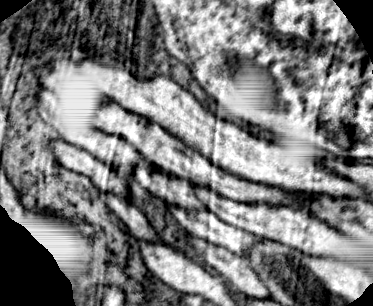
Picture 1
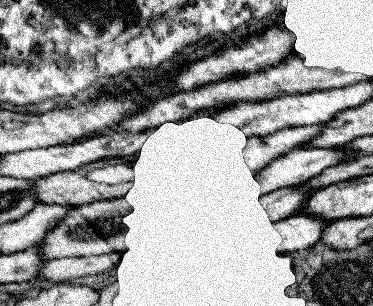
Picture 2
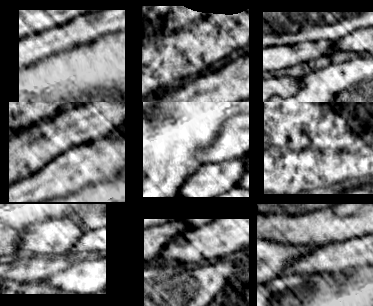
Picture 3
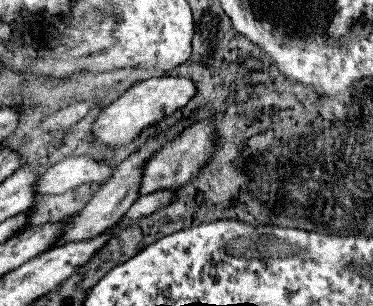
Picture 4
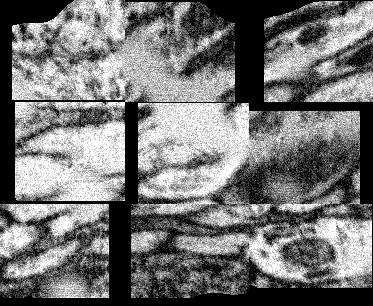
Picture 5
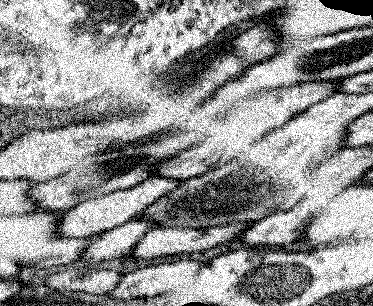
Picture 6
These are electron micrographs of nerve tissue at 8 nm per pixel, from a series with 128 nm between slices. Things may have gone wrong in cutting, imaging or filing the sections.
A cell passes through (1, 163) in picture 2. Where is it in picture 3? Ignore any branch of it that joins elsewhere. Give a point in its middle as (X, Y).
(84, 164)

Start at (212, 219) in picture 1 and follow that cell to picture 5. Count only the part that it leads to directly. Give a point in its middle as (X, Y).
(178, 204)

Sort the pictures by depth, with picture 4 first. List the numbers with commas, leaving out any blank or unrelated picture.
4, 1, 5, 6, 3, 2

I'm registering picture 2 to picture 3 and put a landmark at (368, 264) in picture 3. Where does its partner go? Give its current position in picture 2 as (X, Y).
(117, 158)

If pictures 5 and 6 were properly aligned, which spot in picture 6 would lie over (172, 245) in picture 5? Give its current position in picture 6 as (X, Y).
(169, 271)

